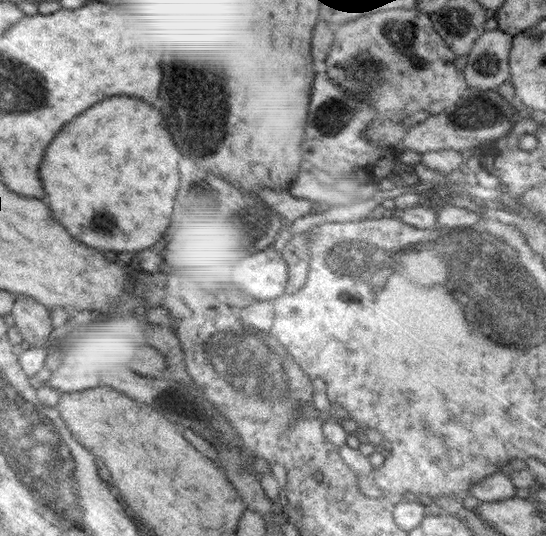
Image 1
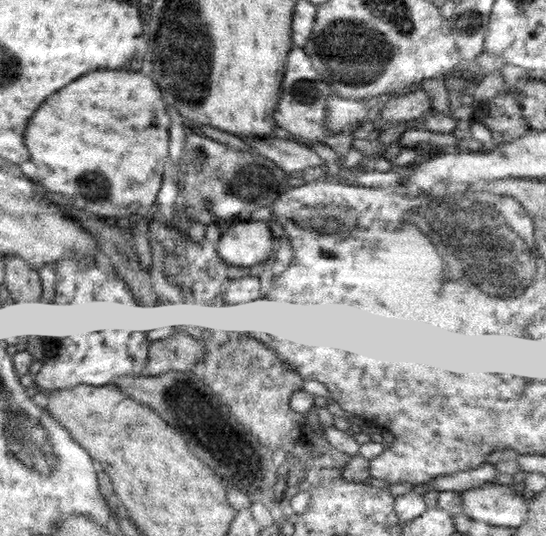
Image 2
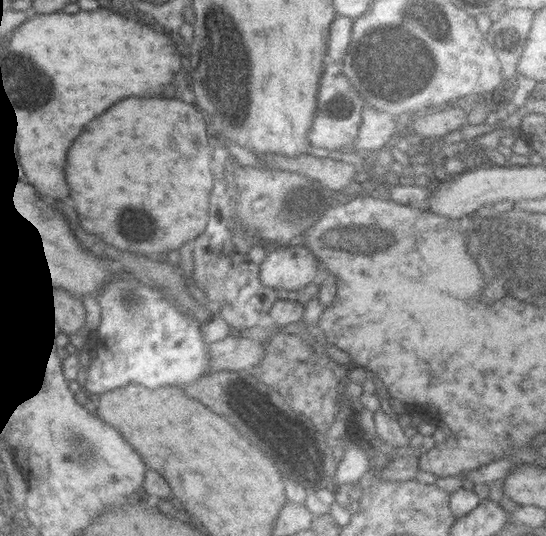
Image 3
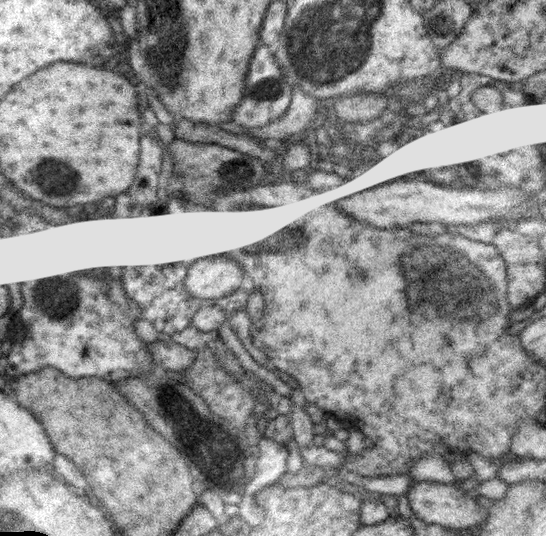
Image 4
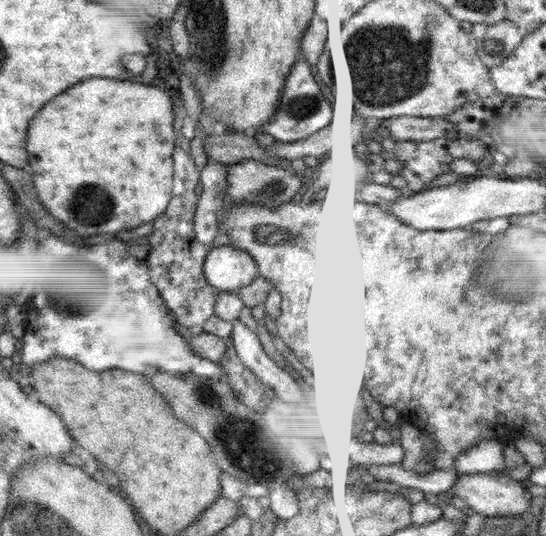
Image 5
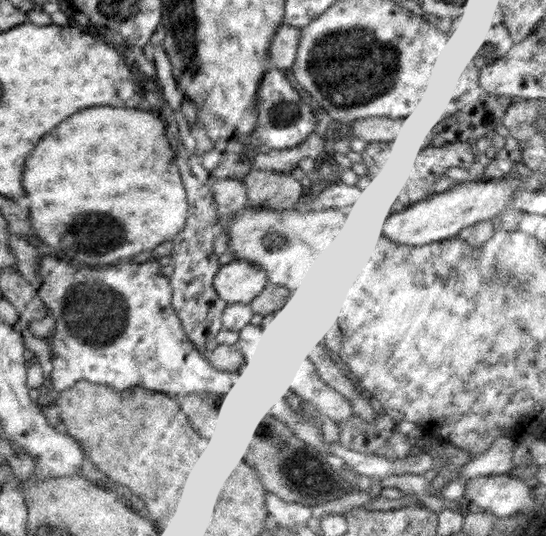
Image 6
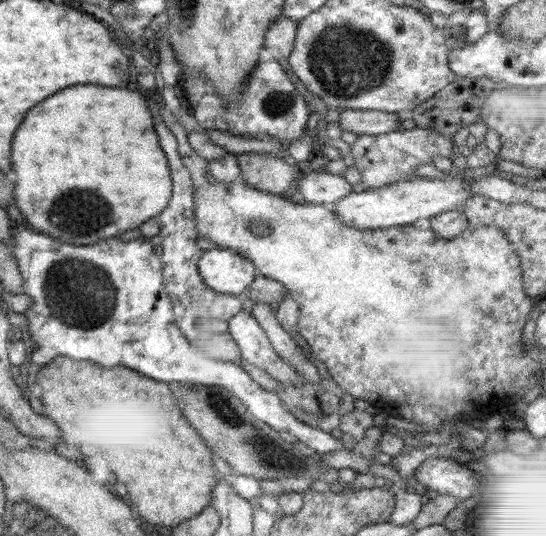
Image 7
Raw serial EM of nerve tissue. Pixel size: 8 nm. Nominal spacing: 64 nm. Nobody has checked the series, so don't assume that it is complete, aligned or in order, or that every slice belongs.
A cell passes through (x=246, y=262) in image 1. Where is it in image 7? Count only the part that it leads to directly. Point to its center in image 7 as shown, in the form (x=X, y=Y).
(x=227, y=273)

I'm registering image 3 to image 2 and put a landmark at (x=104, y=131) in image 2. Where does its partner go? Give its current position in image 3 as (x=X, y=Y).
(x=146, y=164)

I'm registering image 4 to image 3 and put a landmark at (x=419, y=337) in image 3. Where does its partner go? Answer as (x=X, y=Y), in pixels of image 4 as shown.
(x=343, y=349)

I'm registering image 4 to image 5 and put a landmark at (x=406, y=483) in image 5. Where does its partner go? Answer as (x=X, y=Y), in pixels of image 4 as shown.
(x=355, y=484)

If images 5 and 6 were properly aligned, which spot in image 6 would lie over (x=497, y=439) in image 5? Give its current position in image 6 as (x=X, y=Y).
(x=513, y=442)

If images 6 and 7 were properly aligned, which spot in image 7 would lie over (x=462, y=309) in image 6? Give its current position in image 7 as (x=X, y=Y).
(x=423, y=290)

